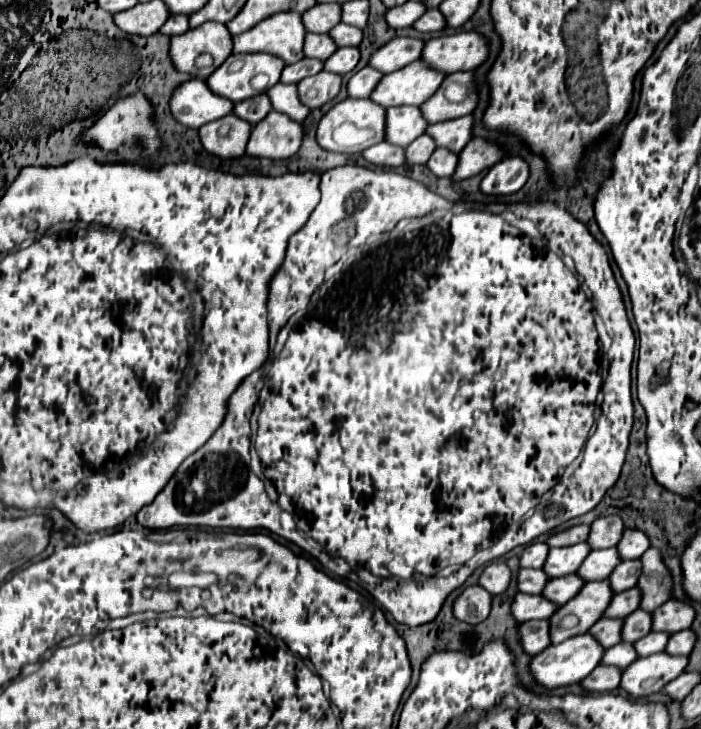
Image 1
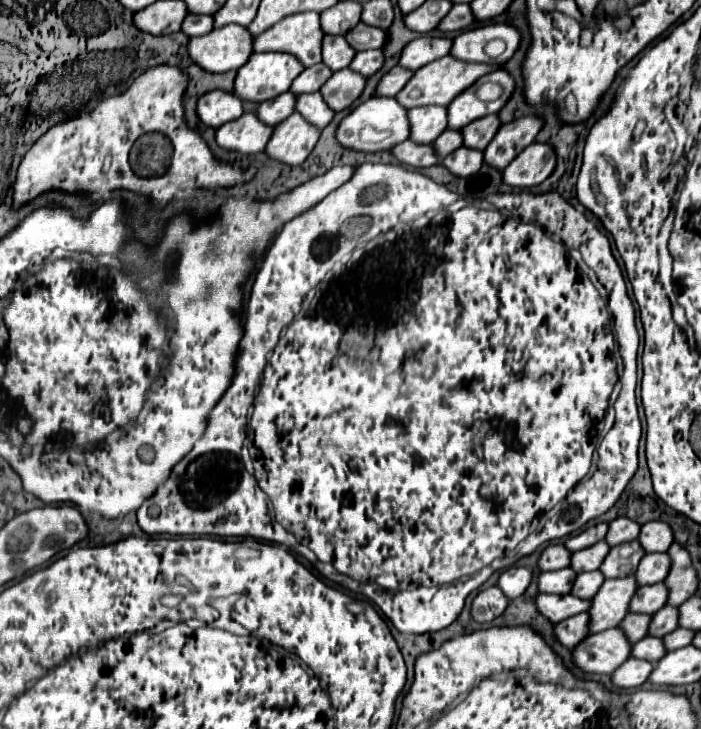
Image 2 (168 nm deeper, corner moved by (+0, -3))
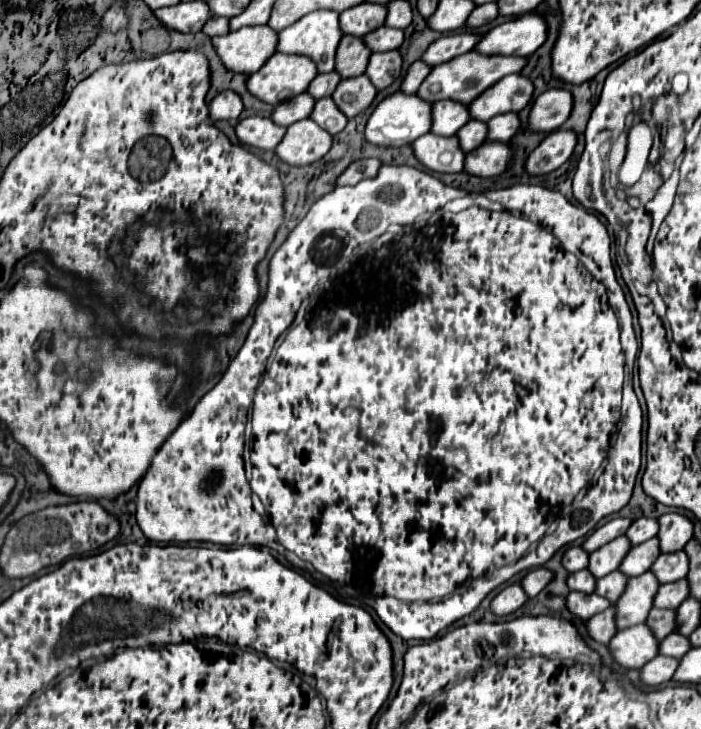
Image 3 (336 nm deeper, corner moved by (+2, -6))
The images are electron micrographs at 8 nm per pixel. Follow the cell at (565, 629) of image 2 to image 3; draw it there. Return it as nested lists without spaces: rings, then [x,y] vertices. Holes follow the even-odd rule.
[[[608,608],[590,620],[586,620],[586,632],[588,636],[598,642],[606,644],[614,634],[616,634],[616,624],[614,624],[614,608]]]

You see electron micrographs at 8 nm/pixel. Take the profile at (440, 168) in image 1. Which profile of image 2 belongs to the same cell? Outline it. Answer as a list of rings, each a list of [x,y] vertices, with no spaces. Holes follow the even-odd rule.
[[[460,147],[456,149],[456,153],[444,157],[444,167],[458,177],[470,177],[478,173],[482,165],[484,165],[484,153],[478,149]]]

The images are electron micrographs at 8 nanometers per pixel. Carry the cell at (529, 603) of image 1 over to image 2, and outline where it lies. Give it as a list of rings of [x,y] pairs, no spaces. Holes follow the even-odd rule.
[[[546,593],[538,595],[536,603],[538,603],[538,611],[554,623],[584,613],[592,607],[592,601],[588,599],[580,599],[574,595],[546,595]]]

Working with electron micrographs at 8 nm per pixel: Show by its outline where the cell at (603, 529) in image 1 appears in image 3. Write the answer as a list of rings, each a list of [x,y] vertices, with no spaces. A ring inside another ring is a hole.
[[[638,518],[626,530],[626,538],[630,540],[630,544],[642,544],[654,538],[656,532],[658,532],[658,522],[654,518]]]

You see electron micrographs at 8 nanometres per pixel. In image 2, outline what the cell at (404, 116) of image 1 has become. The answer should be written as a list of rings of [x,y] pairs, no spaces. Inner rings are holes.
[[[440,105],[410,109],[412,141],[434,141],[448,127],[448,109]]]

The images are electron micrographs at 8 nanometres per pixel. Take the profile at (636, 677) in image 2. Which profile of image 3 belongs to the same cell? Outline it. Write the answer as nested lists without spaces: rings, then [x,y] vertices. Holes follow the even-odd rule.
[[[656,656],[654,660],[650,660],[648,664],[644,664],[638,672],[640,672],[640,680],[646,686],[658,686],[662,682],[668,682],[674,674],[678,666],[676,658],[668,658],[668,656]]]

